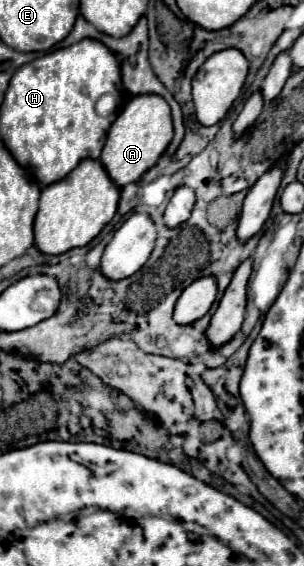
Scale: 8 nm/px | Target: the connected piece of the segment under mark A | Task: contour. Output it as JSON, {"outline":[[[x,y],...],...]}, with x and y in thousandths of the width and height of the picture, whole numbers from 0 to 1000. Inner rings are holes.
{"outline":[[[444,170],[411,184],[411,191],[365,219],[326,286],[352,300],[372,325],[405,332],[431,322],[457,322],[457,314],[549,265],[563,247],[569,247],[569,219],[549,180],[523,170]]]}

